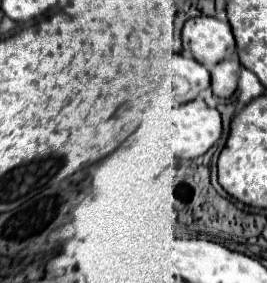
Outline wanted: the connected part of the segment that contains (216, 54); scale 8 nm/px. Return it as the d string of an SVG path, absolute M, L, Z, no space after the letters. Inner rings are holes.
M194 17L182 27L182 47L204 67L220 63L230 51L234 51L234 35L230 25L216 17Z

